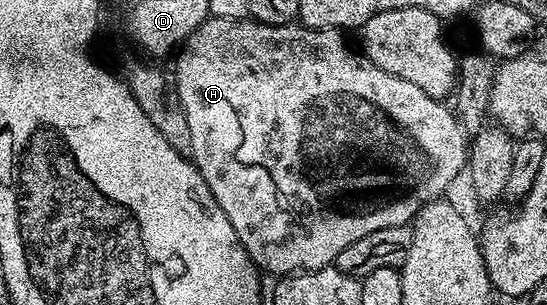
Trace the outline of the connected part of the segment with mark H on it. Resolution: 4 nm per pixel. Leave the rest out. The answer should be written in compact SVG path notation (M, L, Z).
M209 16L207 20L200 21L200 28L194 30L194 34L190 34L190 38L184 41L178 52L180 57L176 60L174 83L176 85L176 93L180 99L180 105L186 114L186 123L190 126L190 142L192 143L190 159L202 174L202 178L206 178L206 186L210 186L212 199L218 202L218 206L222 206L226 218L230 218L230 226L234 226L234 234L238 234L238 238L252 263L256 265L257 269L263 270L268 274L296 274L301 270L329 267L336 261L338 254L342 254L342 250L346 250L346 246L350 246L350 242L358 242L358 238L366 238L366 234L374 234L374 230L386 230L386 226L411 225L416 215L420 213L421 206L430 203L431 200L441 199L447 193L444 191L459 178L460 172L462 176L468 162L470 140L465 135L464 128L457 120L453 109L443 99L427 96L425 92L418 90L418 86L413 86L412 83L404 81L403 78L394 78L394 74L386 74L386 70L374 66L374 62L370 62L367 56L361 54L357 49L356 53L354 49L348 48L347 42L344 41L344 36L345 33L343 31L334 28L305 28L296 22L290 24L262 24L260 21L251 18L247 20L231 20L230 18Z

